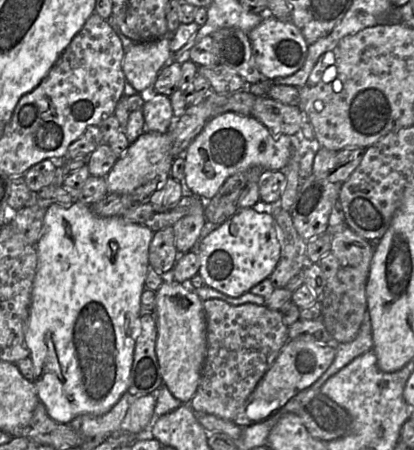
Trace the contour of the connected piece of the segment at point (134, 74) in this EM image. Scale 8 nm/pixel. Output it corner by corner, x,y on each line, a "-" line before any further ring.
166,34
159,39
134,42
125,51
122,64
125,79
137,92
154,85
166,60
171,56
169,43

